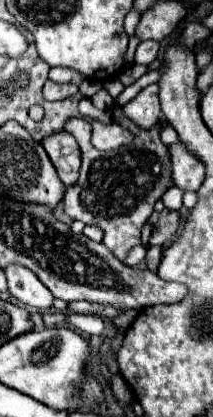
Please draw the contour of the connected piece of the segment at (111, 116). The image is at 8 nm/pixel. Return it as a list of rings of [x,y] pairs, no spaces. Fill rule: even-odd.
[[[83,99],[79,103],[81,117],[69,119],[67,121],[67,131],[77,139],[81,153],[83,153],[83,165],[81,165],[81,175],[79,181],[71,187],[67,187],[63,203],[65,203],[65,213],[71,219],[79,219],[85,225],[97,225],[105,231],[103,243],[107,249],[117,255],[117,259],[125,261],[127,253],[131,247],[141,243],[141,229],[147,223],[149,215],[153,213],[153,205],[161,199],[161,195],[173,187],[171,183],[171,157],[169,149],[163,145],[159,133],[167,125],[167,121],[151,127],[151,131],[139,131],[125,115],[123,111],[111,109],[109,111],[99,111],[91,105],[89,99]],[[89,119],[97,119],[101,123],[115,121],[119,125],[127,125],[129,131],[133,131],[133,141],[113,149],[113,151],[99,151],[91,147],[89,137],[91,137],[91,125]]]

